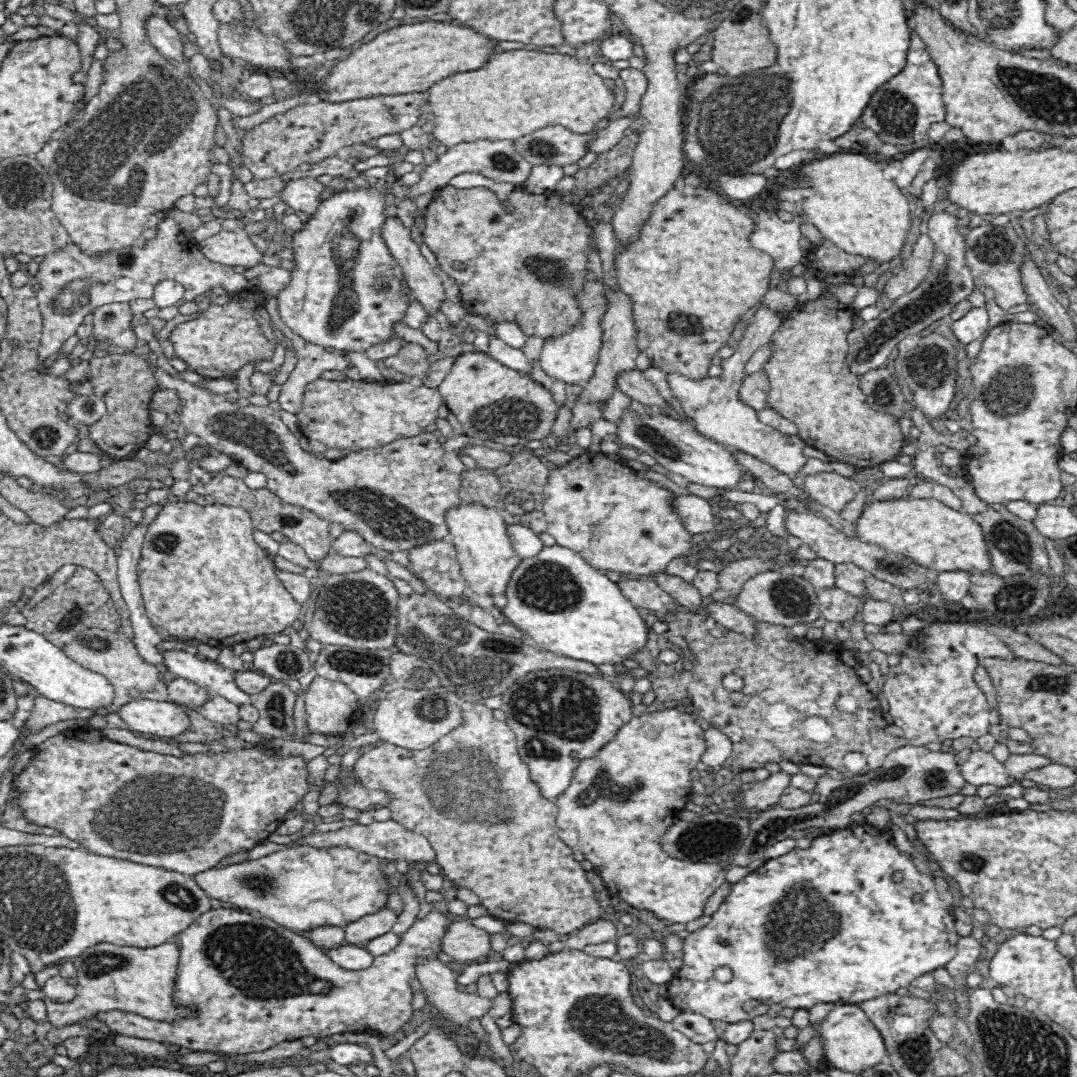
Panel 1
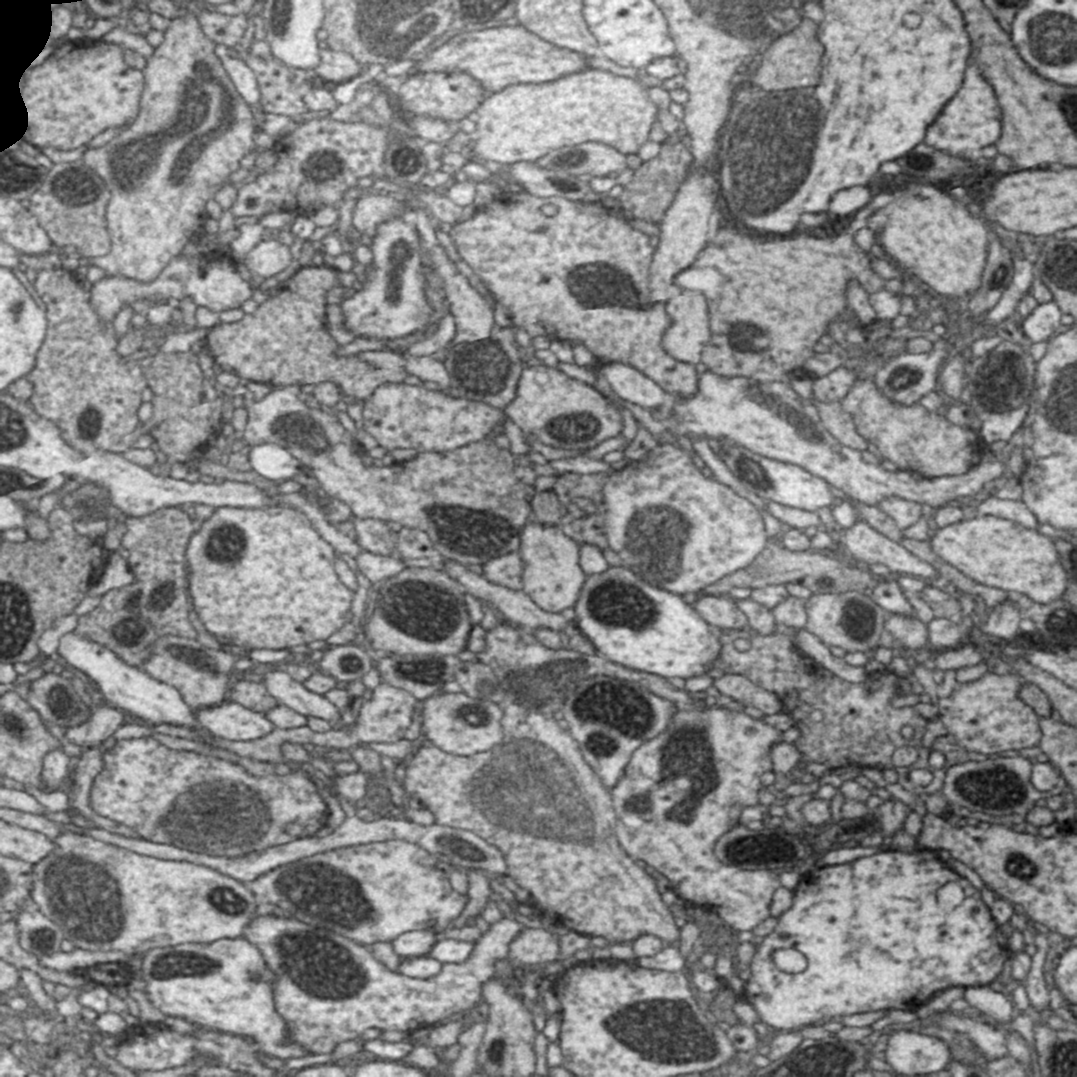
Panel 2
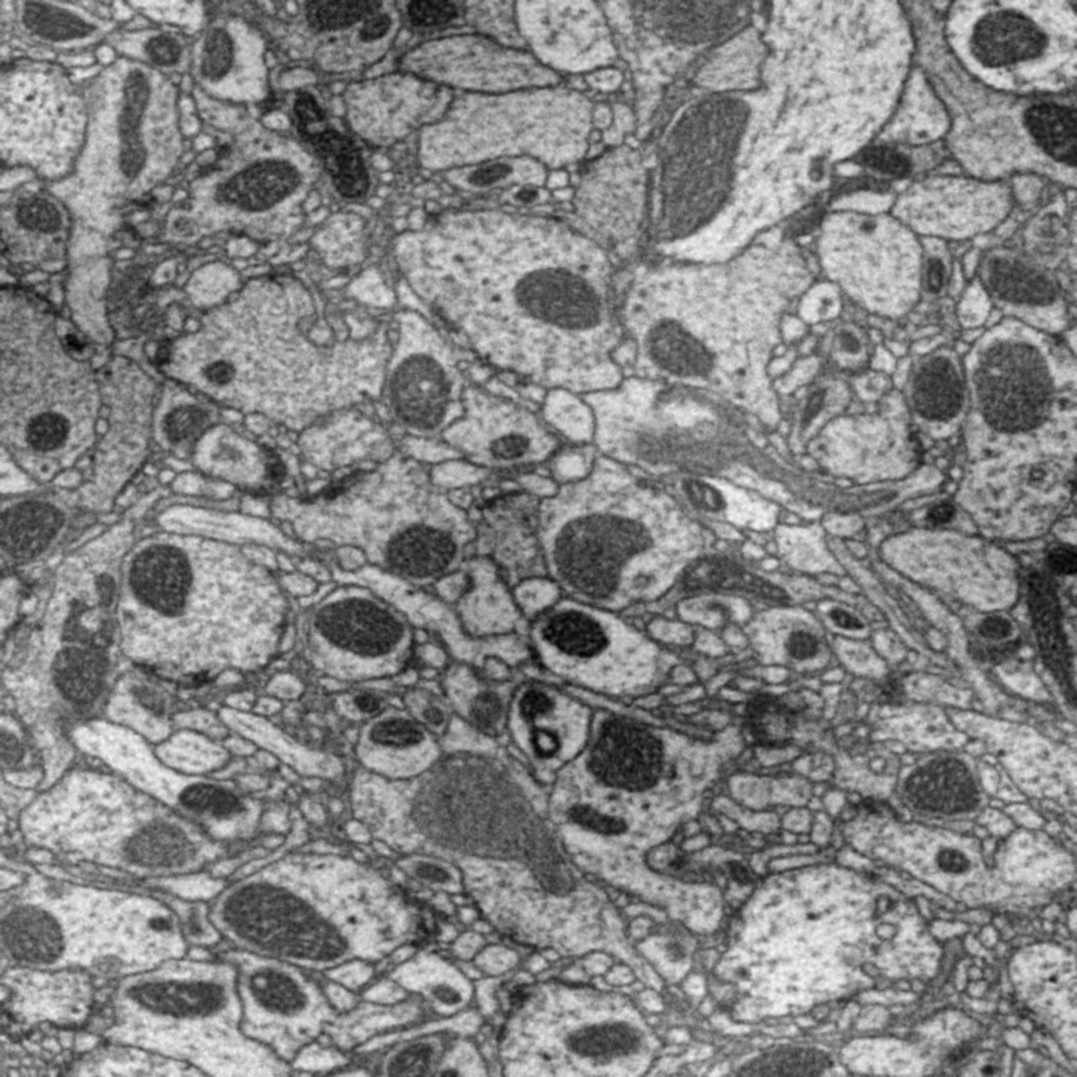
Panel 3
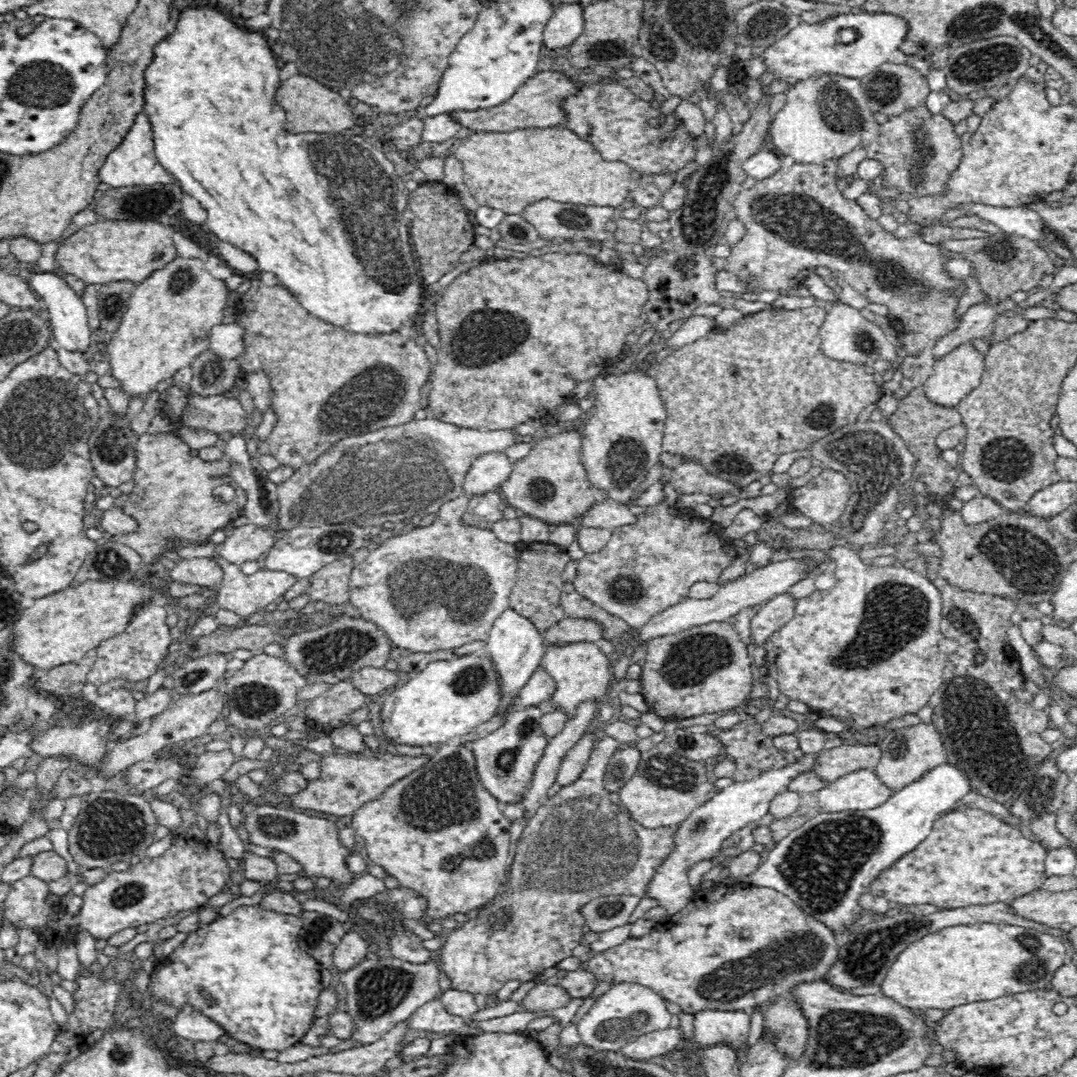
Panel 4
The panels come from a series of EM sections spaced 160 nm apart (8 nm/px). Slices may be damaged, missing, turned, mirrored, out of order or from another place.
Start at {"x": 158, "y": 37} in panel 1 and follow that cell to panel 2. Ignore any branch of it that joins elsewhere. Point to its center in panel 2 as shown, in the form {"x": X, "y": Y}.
{"x": 246, "y": 84}

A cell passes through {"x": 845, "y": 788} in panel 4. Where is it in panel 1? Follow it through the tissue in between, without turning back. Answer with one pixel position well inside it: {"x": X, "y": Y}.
{"x": 162, "y": 718}

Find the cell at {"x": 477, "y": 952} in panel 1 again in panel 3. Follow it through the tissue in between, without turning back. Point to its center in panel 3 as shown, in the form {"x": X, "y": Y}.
{"x": 494, "y": 961}

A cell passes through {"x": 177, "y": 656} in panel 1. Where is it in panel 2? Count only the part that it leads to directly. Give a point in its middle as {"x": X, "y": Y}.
{"x": 293, "y": 694}

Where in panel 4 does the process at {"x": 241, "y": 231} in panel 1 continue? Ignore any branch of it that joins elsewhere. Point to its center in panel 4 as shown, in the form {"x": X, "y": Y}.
{"x": 845, "y": 336}

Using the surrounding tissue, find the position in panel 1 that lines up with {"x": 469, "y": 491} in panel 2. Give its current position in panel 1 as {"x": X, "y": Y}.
{"x": 407, "y": 488}

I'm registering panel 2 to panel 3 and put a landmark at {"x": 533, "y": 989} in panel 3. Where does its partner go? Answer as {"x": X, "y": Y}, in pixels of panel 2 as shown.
{"x": 586, "y": 974}

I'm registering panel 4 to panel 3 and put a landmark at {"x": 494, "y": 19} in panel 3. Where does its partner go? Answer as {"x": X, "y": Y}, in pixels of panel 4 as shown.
{"x": 556, "y": 57}

